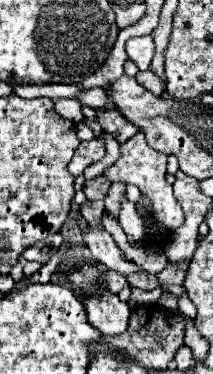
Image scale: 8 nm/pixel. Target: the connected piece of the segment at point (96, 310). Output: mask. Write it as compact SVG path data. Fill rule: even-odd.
M105 292L91 300L85 300L85 310L89 322L105 336L119 336L127 332L131 308L123 304L115 294Z

